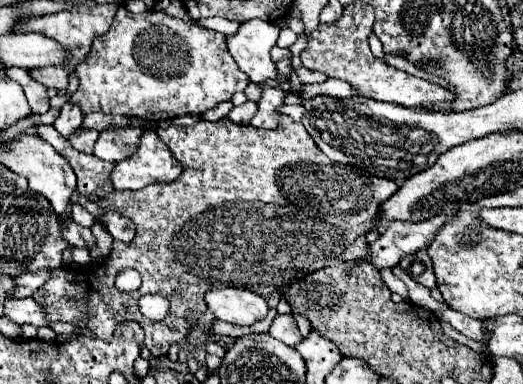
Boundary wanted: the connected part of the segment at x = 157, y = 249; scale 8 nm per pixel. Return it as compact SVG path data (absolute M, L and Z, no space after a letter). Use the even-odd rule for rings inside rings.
M284 115L278 123L276 129L272 131L266 131L266 129L256 129L252 125L236 125L232 123L230 119L220 119L216 123L210 123L210 121L198 121L196 125L192 127L168 127L168 129L156 129L158 137L170 145L170 151L180 159L180 163L184 165L184 171L182 171L182 177L178 177L174 183L152 183L140 191L112 191L110 195L106 195L102 201L96 203L96 209L94 209L94 203L92 201L86 201L86 197L78 197L78 203L94 215L96 223L102 223L102 215L106 211L118 211L120 215L128 217L130 221L134 221L136 225L136 235L130 243L122 243L122 241L114 241L112 243L112 251L108 255L108 263L98 267L98 265L90 265L90 267L72 267L72 269L64 269L64 267L58 267L58 269L52 269L50 271L50 279L32 295L36 303L40 303L46 311L46 319L56 323L56 321L64 321L64 323L74 323L78 329L88 329L92 331L96 337L100 339L110 339L116 325L122 323L122 321L136 321L142 329L144 329L144 343L148 347L148 351L154 355L154 357L160 357L160 355L168 355L168 349L172 343L176 341L184 341L186 337L186 329L190 323L198 323L200 317L204 315L206 311L206 301L204 301L204 293L208 289L220 289L220 287L238 287L238 289L250 289L262 297L270 295L270 293L276 293L276 291L282 291L286 289L288 285L292 285L294 281L318 271L318 269L324 269L328 265L334 265L334 259L344 251L344 247L348 243L352 243L356 237L360 235L366 235L368 231L376 229L376 213L378 213L378 207L382 201L386 201L390 195L394 195L398 191L398 185L394 181L388 181L388 179L378 179L374 175L366 175L364 171L360 173L360 169L352 167L352 165L342 165L342 163L334 163L330 161L320 149L318 145L312 141L312 137L308 137L306 129L302 123L298 121L292 121L288 115ZM270 207L282 207L282 211L268 211ZM126 267L134 267L136 271L140 271L142 275L142 287L134 293L122 293L114 287L114 277L120 269L126 269ZM144 293L166 293L168 301L170 301L170 311L166 315L164 321L150 321L146 319L140 311L138 311L138 299L140 295Z

